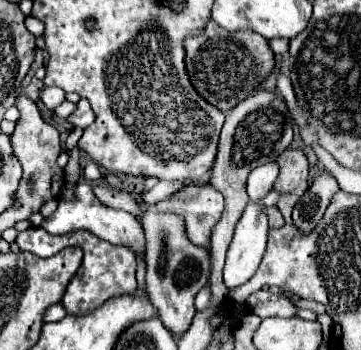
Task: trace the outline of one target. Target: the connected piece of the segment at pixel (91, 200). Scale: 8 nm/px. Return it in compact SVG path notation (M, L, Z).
M78 182L74 188L74 198L72 200L58 200L58 208L52 216L44 218L42 228L48 230L50 234L68 234L74 230L86 230L90 234L94 234L96 238L110 242L114 246L126 246L130 248L136 256L144 256L146 254L146 240L144 240L144 228L142 224L128 212L122 210L112 210L106 208L102 202L98 202L98 198L94 198L90 184L86 182Z

